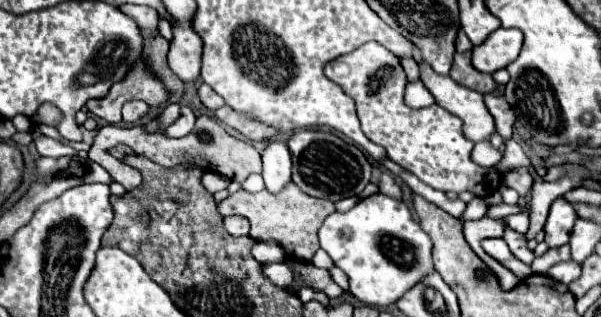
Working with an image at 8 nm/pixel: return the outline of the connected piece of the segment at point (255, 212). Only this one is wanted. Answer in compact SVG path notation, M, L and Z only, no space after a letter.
M288 184L280 196L270 194L268 190L262 190L258 194L248 194L244 190L234 192L230 198L222 200L218 204L218 210L224 216L238 214L250 220L250 236L258 242L276 242L284 248L288 256L300 258L300 254L316 254L318 246L318 228L334 212L334 204L330 200L320 200L304 194L296 184Z

